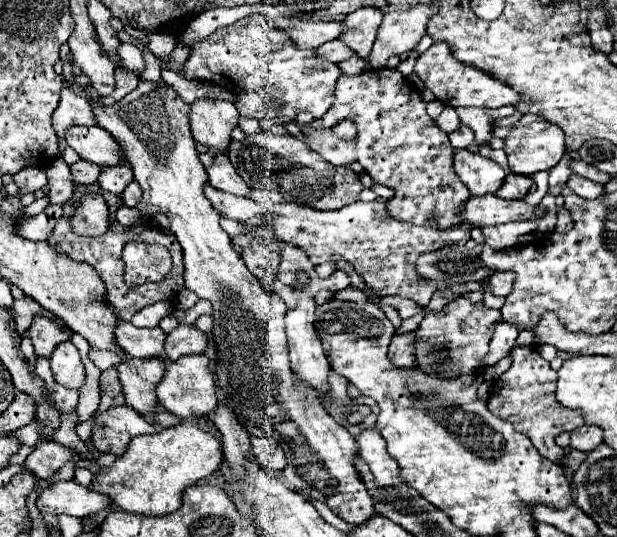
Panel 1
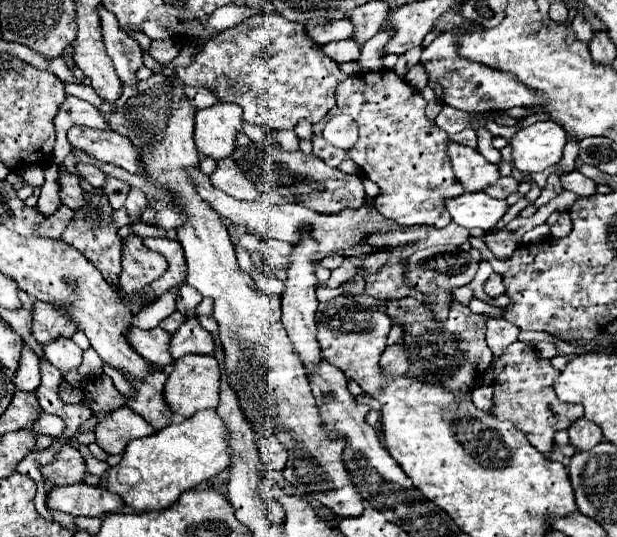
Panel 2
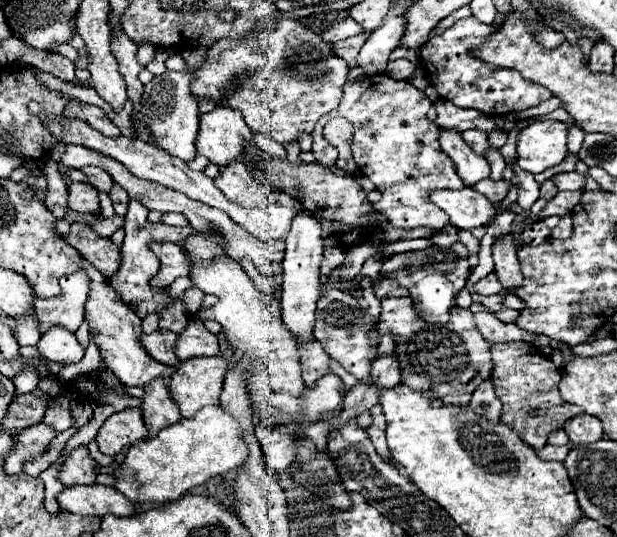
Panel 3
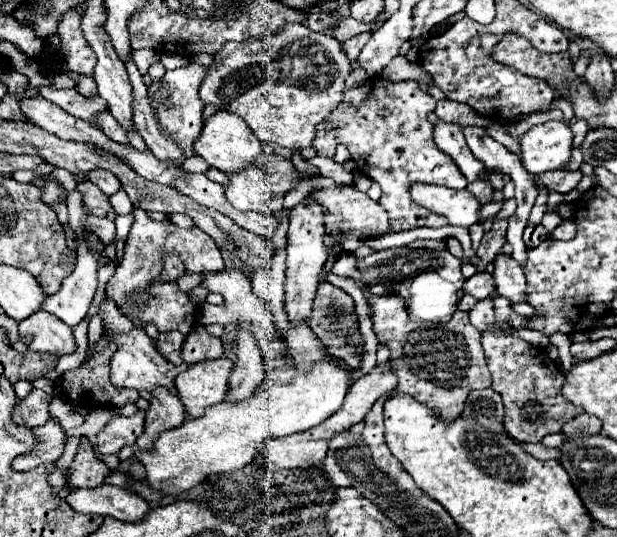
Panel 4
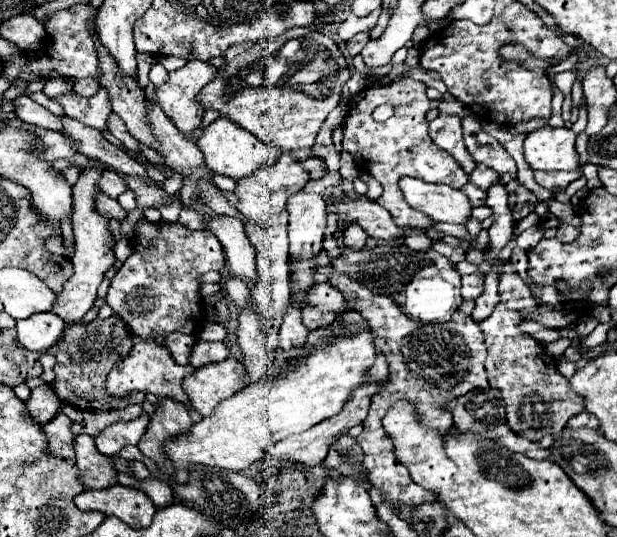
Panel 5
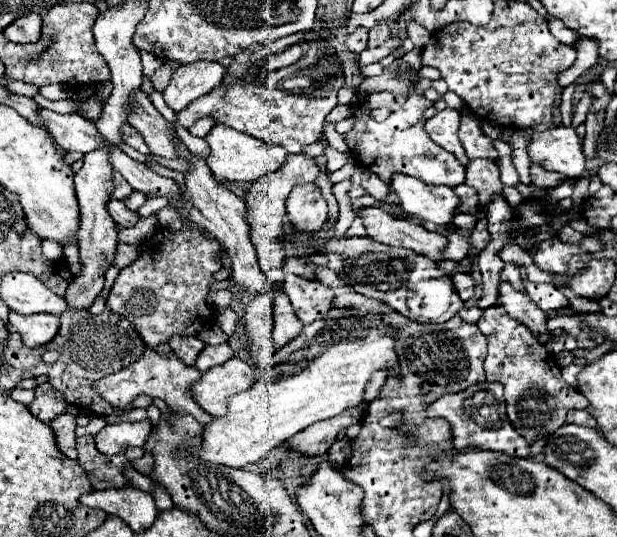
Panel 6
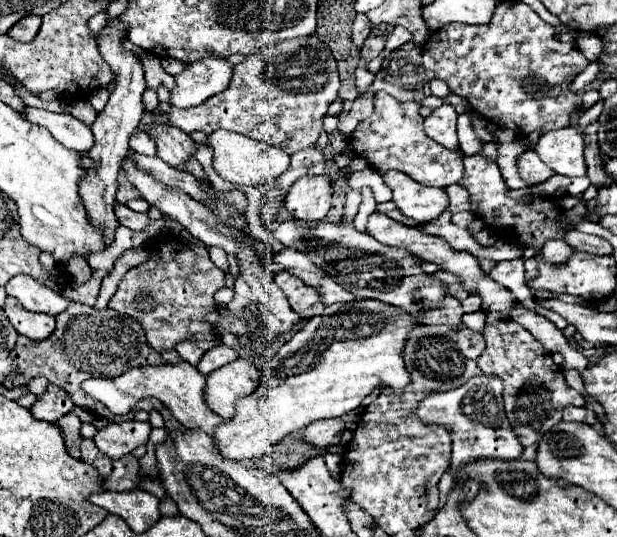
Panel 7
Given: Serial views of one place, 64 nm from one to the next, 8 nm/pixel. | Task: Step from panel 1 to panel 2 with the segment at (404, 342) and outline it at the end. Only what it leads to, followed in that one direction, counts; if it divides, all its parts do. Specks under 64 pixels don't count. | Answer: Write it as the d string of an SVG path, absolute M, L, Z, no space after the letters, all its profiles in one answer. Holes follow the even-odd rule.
M394 344L394 346L388 346L382 356L380 356L380 368L390 376L390 378L396 378L396 376L404 376L406 370L408 370L408 358L404 354L404 346L402 344Z

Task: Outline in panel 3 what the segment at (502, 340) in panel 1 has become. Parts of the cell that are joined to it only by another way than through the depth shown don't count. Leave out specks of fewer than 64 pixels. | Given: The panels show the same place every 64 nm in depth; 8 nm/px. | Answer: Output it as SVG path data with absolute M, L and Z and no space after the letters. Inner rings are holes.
M480 310L474 314L476 320L476 328L480 330L480 334L486 340L524 340L524 342L532 342L538 348L546 348L550 346L550 338L544 334L534 334L534 332L526 332L522 328L518 328L516 324L506 324L500 322L492 312L488 310Z

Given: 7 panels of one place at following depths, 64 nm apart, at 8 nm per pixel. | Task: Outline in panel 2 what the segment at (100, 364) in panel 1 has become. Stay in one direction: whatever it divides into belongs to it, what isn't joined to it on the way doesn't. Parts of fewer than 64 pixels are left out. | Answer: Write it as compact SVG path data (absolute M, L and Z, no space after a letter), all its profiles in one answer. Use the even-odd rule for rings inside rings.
M103 364L103 372L104 374L110 376L112 378L114 386L116 386L116 389L126 396L132 396L134 394L133 388L130 386L130 384L122 377L121 373L117 370L114 370L111 366L108 366L108 364Z

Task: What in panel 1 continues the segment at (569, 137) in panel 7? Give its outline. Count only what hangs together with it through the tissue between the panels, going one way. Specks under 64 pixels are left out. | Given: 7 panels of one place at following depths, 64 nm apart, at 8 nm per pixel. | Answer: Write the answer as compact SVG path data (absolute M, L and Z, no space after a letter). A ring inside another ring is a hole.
M538 120L528 126L516 126L504 142L510 170L524 176L550 170L566 152L564 132L546 120Z

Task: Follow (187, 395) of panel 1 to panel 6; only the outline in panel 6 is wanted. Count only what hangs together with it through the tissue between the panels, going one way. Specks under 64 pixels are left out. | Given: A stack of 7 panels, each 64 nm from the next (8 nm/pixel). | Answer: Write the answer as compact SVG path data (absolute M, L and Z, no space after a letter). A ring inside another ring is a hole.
M232 358L216 368L210 368L208 372L202 374L200 382L194 384L194 396L198 400L198 404L202 404L202 408L212 414L212 416L226 416L228 414L228 398L238 394L238 392L244 392L248 390L252 384L256 382L256 372L252 366L248 366L244 360L240 358Z

